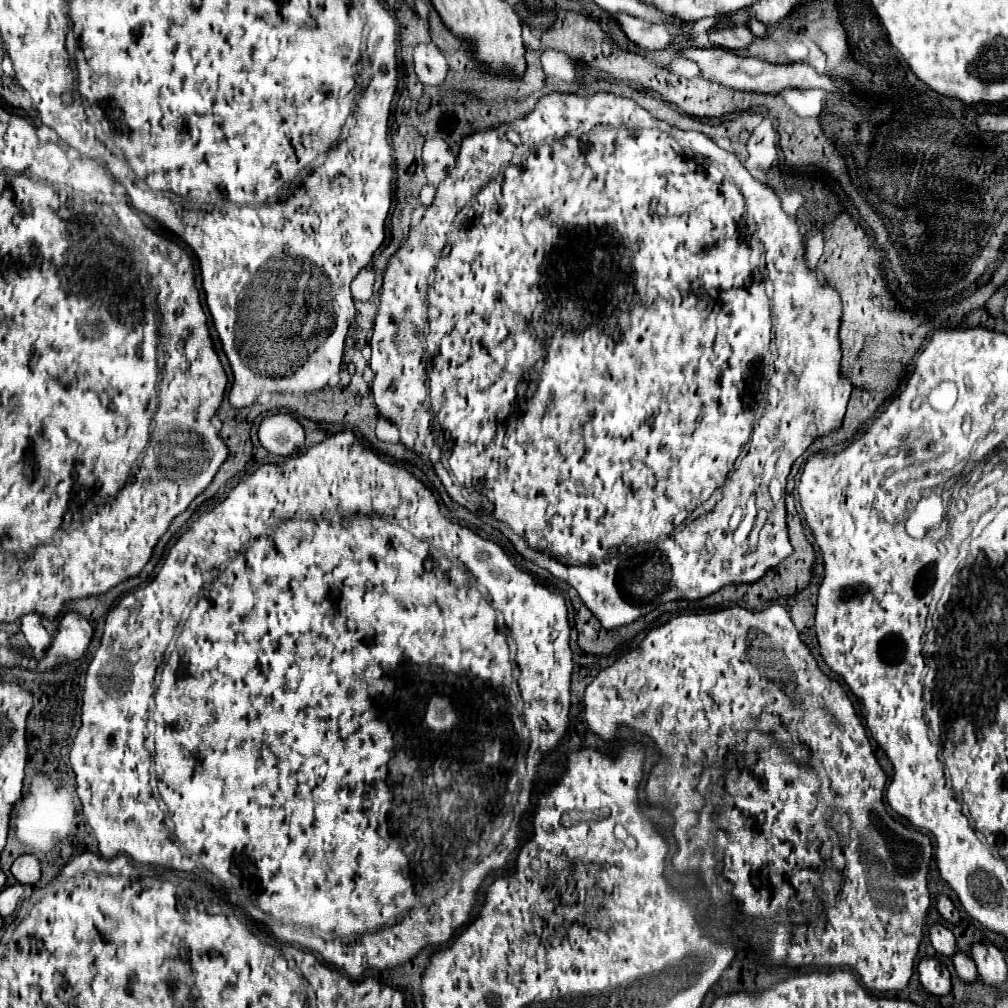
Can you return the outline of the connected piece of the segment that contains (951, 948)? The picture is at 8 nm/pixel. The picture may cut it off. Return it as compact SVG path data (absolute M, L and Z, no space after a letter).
M929 924L927 926L927 936L933 944L933 948L941 954L953 956L957 952L957 944L955 944L955 936L943 926L943 924Z

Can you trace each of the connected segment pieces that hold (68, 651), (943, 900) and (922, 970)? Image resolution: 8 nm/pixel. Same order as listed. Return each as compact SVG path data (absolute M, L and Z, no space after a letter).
M67 610L59 622L57 634L45 652L45 670L53 670L57 666L57 658L65 656L67 662L79 660L89 648L93 636L91 624L73 610Z
M937 894L935 896L935 906L937 906L937 910L939 910L939 914L943 916L943 920L945 922L951 922L951 924L957 924L959 922L959 910L955 908L955 904L947 898L947 896L943 896L943 894Z
M921 958L921 962L917 964L917 972L919 972L919 982L923 984L927 992L937 994L937 996L945 996L951 992L949 970L939 960Z

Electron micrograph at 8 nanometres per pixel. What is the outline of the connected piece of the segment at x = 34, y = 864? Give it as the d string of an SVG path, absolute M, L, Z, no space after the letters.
M31 854L19 856L13 866L11 866L11 874L21 882L21 884L37 884L41 878L41 868L39 868L39 860Z

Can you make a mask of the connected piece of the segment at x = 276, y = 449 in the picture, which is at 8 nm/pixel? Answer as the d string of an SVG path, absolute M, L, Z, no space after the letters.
M291 414L265 416L257 428L259 444L275 456L297 454L305 446L303 426Z

